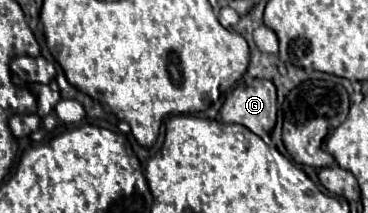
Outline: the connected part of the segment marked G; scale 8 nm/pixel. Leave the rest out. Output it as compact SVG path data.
M252 79L250 85L238 85L225 97L220 115L223 123L244 125L270 145L276 111L274 83L268 79Z

